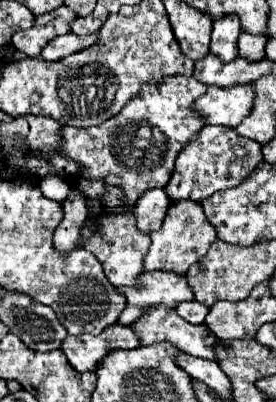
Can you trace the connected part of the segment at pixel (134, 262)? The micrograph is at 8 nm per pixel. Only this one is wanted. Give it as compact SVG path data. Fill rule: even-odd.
M124 207L120 213L100 213L94 221L94 231L88 239L84 239L84 249L94 253L96 259L104 267L106 279L116 285L132 285L136 275L142 273L142 259L144 253L148 253L150 235L142 233L136 225L136 215L132 207Z

